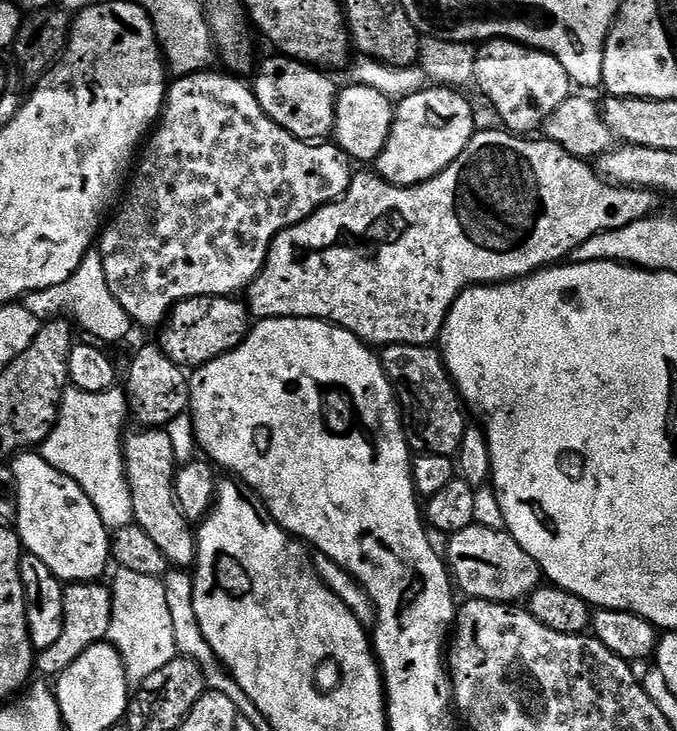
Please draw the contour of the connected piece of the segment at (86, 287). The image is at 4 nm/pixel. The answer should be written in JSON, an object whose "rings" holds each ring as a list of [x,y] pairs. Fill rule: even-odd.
{"rings":[[[89,250],[82,258],[78,270],[66,282],[58,286],[50,286],[41,292],[29,292],[23,297],[23,306],[34,314],[41,322],[47,322],[61,315],[60,308],[69,308],[72,311],[71,319],[77,325],[81,324],[89,332],[93,341],[101,345],[116,344],[124,340],[134,331],[132,319],[122,310],[122,302],[114,298],[110,286],[106,282],[106,270],[104,269],[104,257],[99,251]]]}

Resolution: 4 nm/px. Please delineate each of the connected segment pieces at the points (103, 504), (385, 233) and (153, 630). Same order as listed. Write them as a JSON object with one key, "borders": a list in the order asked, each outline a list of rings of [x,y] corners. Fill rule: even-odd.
{"borders":[[[[71,386],[64,389],[60,397],[60,415],[56,417],[56,425],[52,435],[44,439],[42,455],[50,466],[54,466],[62,474],[66,474],[94,502],[102,522],[109,530],[126,527],[133,523],[132,495],[128,485],[128,474],[124,470],[124,445],[122,431],[124,419],[129,419],[129,398],[119,387],[105,392],[87,392]],[[108,424],[108,437],[100,441],[100,435]],[[64,428],[76,440],[84,440],[88,436],[88,444],[56,444],[58,436]]],[[[357,171],[343,197],[323,205],[305,221],[276,235],[260,277],[246,289],[246,303],[251,315],[257,321],[278,316],[325,320],[337,328],[345,328],[369,346],[435,345],[432,343],[441,339],[456,299],[464,291],[460,286],[454,286],[454,276],[448,276],[446,272],[432,278],[424,255],[412,249],[408,236],[404,236],[404,240],[400,238],[406,216],[410,216],[408,187],[386,181],[377,173],[375,176],[372,172]]],[[[125,571],[124,584],[111,585],[112,621],[108,640],[124,659],[129,681],[151,681],[152,675],[166,662],[175,660],[178,653],[174,642],[174,622],[170,619],[170,605],[166,603],[163,583],[138,573]]]]}

